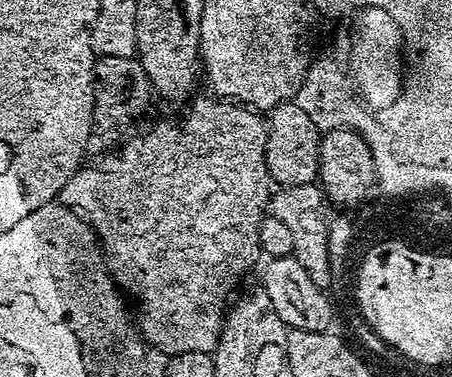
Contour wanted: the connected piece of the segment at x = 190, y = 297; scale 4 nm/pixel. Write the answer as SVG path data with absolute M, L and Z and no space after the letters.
M197 95L191 101L187 109L189 112L185 114L181 124L175 124L172 120L160 120L153 128L148 128L145 132L137 131L120 145L118 151L113 150L93 159L96 160L93 164L85 163L77 168L75 174L66 182L66 186L62 186L58 197L59 203L79 212L92 225L113 280L129 297L132 295L140 303L138 331L141 337L151 347L153 344L158 351L168 352L169 357L183 352L215 353L216 345L220 342L220 332L224 328L224 317L230 307L228 295L239 286L240 279L255 266L256 259L261 259L259 226L270 204L270 181L266 166L268 126L265 117L259 111L239 102L229 102L223 98L213 98L211 95L199 96Z

